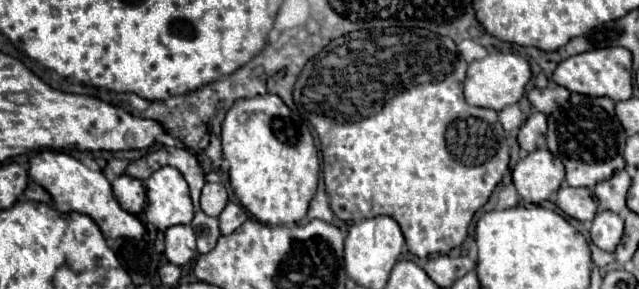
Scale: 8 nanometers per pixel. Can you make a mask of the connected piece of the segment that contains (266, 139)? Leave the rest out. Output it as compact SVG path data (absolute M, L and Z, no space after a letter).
M264 94L264 96L236 100L236 104L226 112L222 124L222 152L230 164L230 184L234 188L234 194L258 222L292 224L306 216L308 204L314 198L318 186L318 172L320 172L318 152L306 120L294 114L278 96Z

